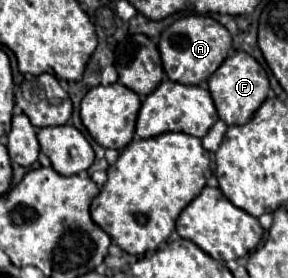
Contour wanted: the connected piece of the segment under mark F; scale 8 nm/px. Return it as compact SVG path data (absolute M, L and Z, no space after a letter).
M236 51L208 79L208 89L210 89L210 95L214 99L220 119L226 125L244 125L252 119L254 111L264 103L270 83L268 83L268 73L252 55L248 55L244 51Z

